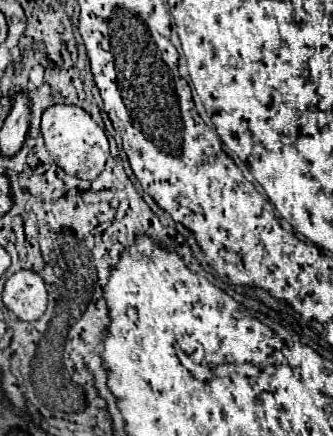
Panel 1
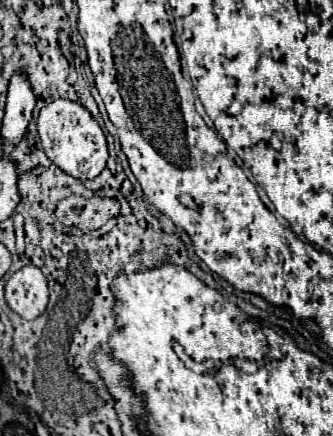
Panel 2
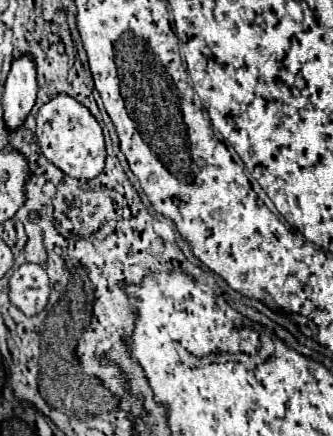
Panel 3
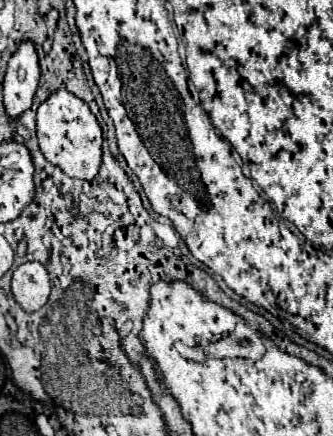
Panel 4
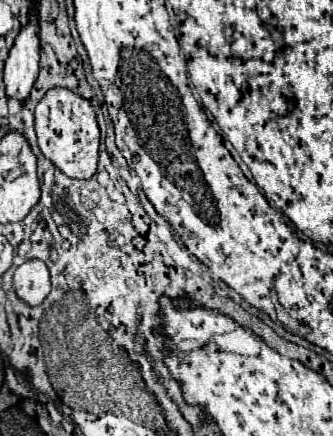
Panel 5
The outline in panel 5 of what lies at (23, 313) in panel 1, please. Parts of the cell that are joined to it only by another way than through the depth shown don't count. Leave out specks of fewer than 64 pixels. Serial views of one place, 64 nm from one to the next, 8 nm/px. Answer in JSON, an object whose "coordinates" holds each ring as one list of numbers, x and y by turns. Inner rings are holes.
{"coordinates":[[26,260,14,272,14,292,28,306,40,306,50,292,50,274,42,260]]}

